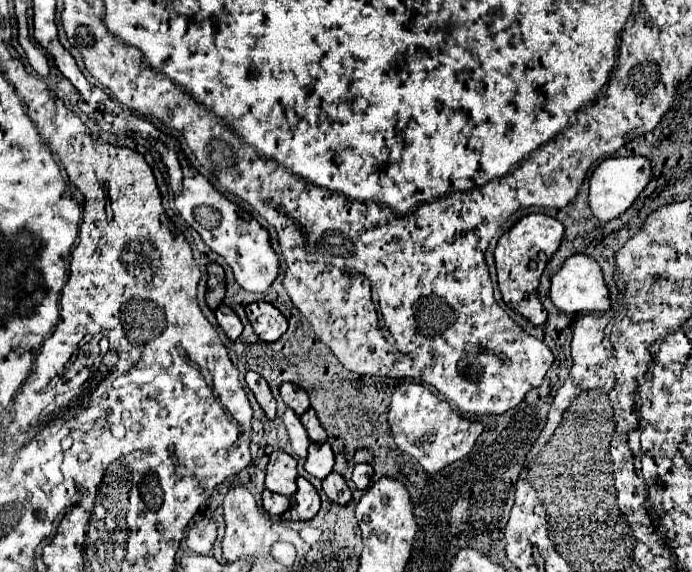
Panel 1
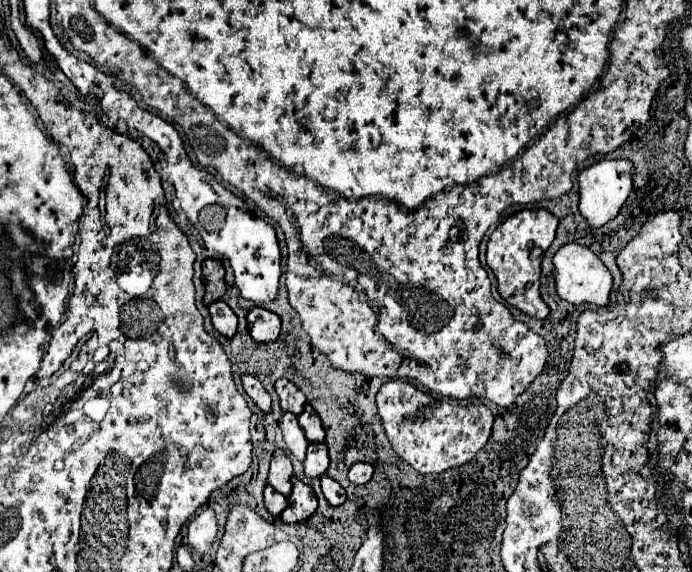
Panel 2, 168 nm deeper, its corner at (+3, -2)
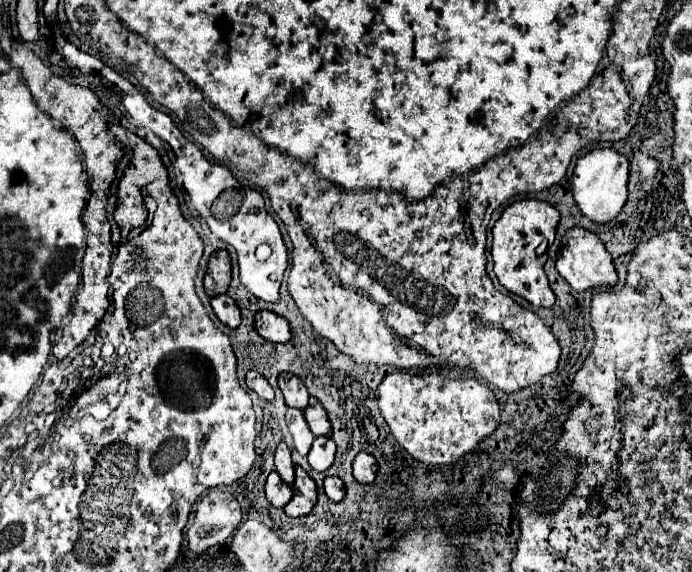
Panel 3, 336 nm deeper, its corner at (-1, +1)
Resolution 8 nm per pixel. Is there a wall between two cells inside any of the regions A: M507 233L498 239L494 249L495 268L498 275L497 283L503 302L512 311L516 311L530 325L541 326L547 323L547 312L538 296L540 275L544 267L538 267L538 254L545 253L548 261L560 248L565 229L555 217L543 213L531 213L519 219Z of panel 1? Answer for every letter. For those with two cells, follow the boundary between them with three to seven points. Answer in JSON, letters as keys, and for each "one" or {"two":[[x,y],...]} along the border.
{"A":"one"}

